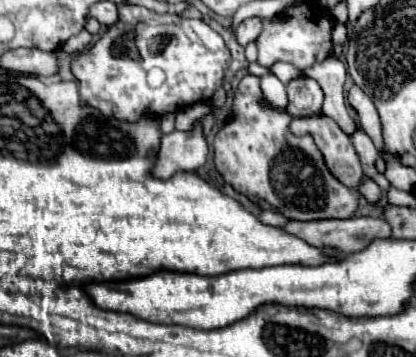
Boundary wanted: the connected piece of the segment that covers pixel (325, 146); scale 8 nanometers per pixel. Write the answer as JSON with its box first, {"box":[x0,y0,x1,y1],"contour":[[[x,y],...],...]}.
{"box":[290,114,364,188],"contour":[[[324,114],[294,118],[290,124],[290,130],[294,136],[312,134],[318,140],[318,150],[322,152],[324,162],[328,170],[334,174],[334,178],[348,188],[358,186],[358,182],[364,176],[360,158],[350,138],[338,128],[338,124],[332,118]]]}

